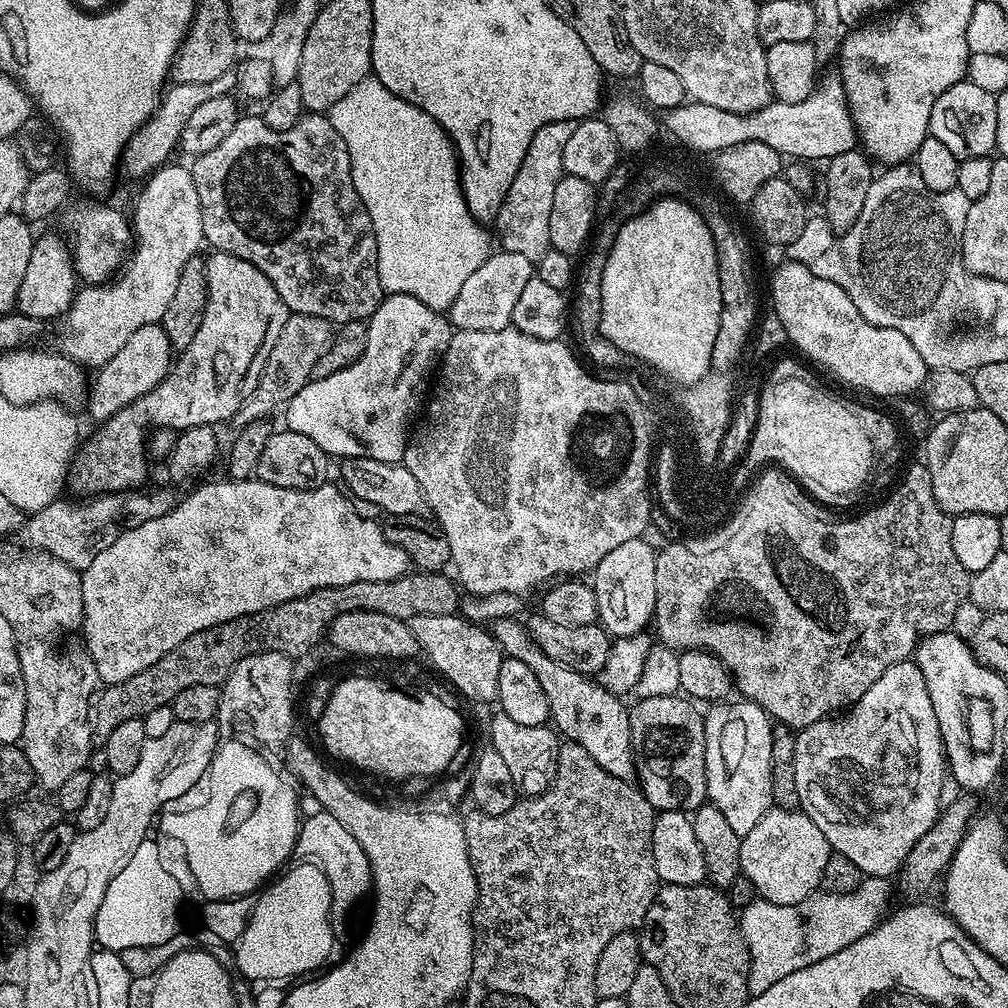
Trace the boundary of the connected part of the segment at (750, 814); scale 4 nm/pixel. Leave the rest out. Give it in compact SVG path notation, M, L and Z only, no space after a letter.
M737 699L737 704L720 702L706 712L706 786L708 800L743 838L773 807L770 790L771 740L774 721L751 700Z

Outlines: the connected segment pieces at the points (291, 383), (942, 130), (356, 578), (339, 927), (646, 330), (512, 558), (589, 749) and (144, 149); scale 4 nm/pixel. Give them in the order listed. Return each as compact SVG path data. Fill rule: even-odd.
M289 315L286 326L282 326L282 334L274 341L274 350L270 350L270 358L266 358L266 366L262 366L262 374L258 378L258 386L254 386L254 394L238 406L238 410L230 421L233 429L239 430L261 418L271 417L276 407L286 406L302 386L306 386L312 379L312 371L332 345L334 325L330 320L314 318L313 316ZM280 404L280 405L279 405Z
M963 79L946 94L939 96L930 110L928 131L938 142L943 142L960 160L975 156L989 155L995 149L995 134L997 133L996 97L991 92L974 86L974 82Z
M224 478L221 484L204 484L196 488L188 497L177 499L169 512L162 518L154 518L150 522L142 522L142 526L134 526L134 530L126 530L118 542L106 546L90 566L82 569L82 606L84 607L84 626L82 635L88 647L90 658L98 670L101 681L105 685L124 682L134 678L146 666L154 666L158 658L170 654L174 646L186 642L190 634L198 634L202 630L210 630L210 626L218 626L222 622L230 622L234 618L242 618L246 614L254 614L258 610L266 610L270 606L278 606L282 602L290 602L294 598L302 598L319 588L334 586L350 586L350 582L390 582L399 576L409 575L410 561L406 550L398 550L384 536L383 527L375 524L367 515L361 514L352 504L351 499L332 482L325 482L310 490L286 490L278 486L270 486L255 478L236 480Z
M322 811L316 816L310 816L301 821L293 855L300 860L316 861L328 878L331 888L330 922L335 941L342 944L350 936L350 912L371 891L372 871L365 851L342 822L330 813Z
M661 198L651 203L642 213L632 217L631 223L621 233L620 240L616 243L616 249L608 264L608 270L604 277L604 330L608 336L620 344L621 348L628 348L639 356L644 356L663 368L668 375L683 379L690 385L698 382L707 375L712 368L712 351L714 350L714 338L718 338L718 326L722 314L722 290L718 278L718 258L716 257L716 243L708 229L708 223L695 211L689 201L684 198Z
M506 327L502 330L456 330L453 331L450 342L446 346L444 351L444 359L440 361L438 365L438 375L434 380L434 387L431 389L430 395L426 400L426 407L423 409L422 417L424 416L424 421L420 425L417 423L415 425L414 431L408 436L408 444L404 448L404 459L402 463L408 467L410 474L414 474L414 478L418 478L418 486L422 486L422 494L424 495L424 500L428 503L428 512L434 517L435 523L439 526L440 530L444 533L447 544L450 546L451 552L451 563L453 569L456 568L458 574L456 573L457 579L463 586L469 595L475 596L485 596L486 594L494 593L514 593L516 595L523 595L524 592L544 583L546 580L556 580L559 578L568 578L571 576L580 576L592 571L593 568L602 560L610 551L614 550L615 547L622 545L623 542L628 542L632 540L639 539L643 534L644 530L649 529L650 526L650 514L652 511L652 505L650 505L650 498L648 492L644 488L636 488L640 484L640 471L641 467L636 465L631 468L631 474L625 474L624 478L628 481L628 484L621 481L620 484L616 484L609 491L592 492L587 489L587 485L584 485L580 480L574 479L574 474L572 472L571 466L569 464L560 464L560 452L564 452L564 447L568 444L569 429L572 428L574 418L580 416L581 412L586 412L589 408L592 408L592 400L594 398L594 392L596 392L596 381L588 379L588 376L584 376L580 372L580 367L578 364L580 360L578 359L577 353L564 345L565 341L563 339L559 340L539 340L538 338L530 338L530 334L522 334L519 330L514 327Z
M519 619L493 620L490 631L505 657L518 658L518 662L530 666L530 671L537 676L546 694L548 715L555 731L565 741L580 744L582 750L586 750L586 754L590 754L590 758L594 758L594 762L606 770L606 774L614 774L614 778L629 782L635 781L636 763L632 757L629 705L624 705L625 701L621 697L606 691L595 679L554 662L554 658L546 658L546 654L542 654L542 650L538 650L538 646L528 636L527 627Z
M228 71L220 78L212 82L186 82L185 84L173 83L160 97L160 105L156 108L156 113L130 138L128 147L122 157L122 172L134 179L143 181L152 175L153 172L169 163L168 156L173 151L177 151L182 130L186 130L186 122L190 114L194 114L197 106L202 106L202 102L210 102L210 98L227 96L235 89L235 71Z

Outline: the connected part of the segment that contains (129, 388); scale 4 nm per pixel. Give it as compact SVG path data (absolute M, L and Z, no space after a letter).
M161 323L142 326L129 341L118 350L110 362L97 371L89 387L86 409L95 423L101 424L111 418L120 409L145 396L156 385L160 385L171 371L174 362L174 349L166 337Z

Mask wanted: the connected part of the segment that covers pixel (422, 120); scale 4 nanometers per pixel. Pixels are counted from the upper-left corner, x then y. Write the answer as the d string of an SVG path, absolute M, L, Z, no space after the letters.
M369 75L346 98L334 102L326 114L338 130L350 154L350 170L354 190L358 190L360 204L370 214L378 246L378 278L385 293L410 294L418 302L426 302L436 312L447 313L448 307L458 298L458 290L482 262L490 255L485 225L475 220L464 201L460 189L460 170L452 139L442 130L430 114L418 106L390 94L375 76Z

